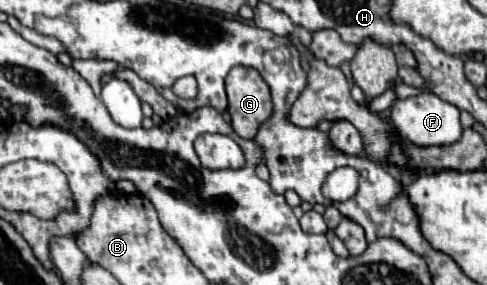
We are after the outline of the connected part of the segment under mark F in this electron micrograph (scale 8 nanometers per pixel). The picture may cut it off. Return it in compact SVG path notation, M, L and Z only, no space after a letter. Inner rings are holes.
M423 90L417 96L411 96L405 100L395 100L391 106L391 122L403 140L421 148L453 144L463 134L461 122L459 122L459 108L449 102L443 102L429 90Z

